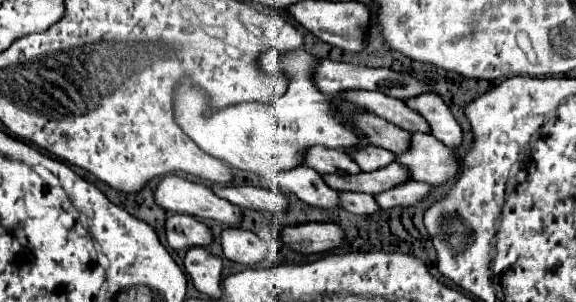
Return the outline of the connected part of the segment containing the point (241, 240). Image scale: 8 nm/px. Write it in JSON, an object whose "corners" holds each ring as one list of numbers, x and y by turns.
{"corners":[[240,227,224,229,220,241,224,257,240,265,256,265,266,255,266,245,262,243,262,239,256,233]]}

